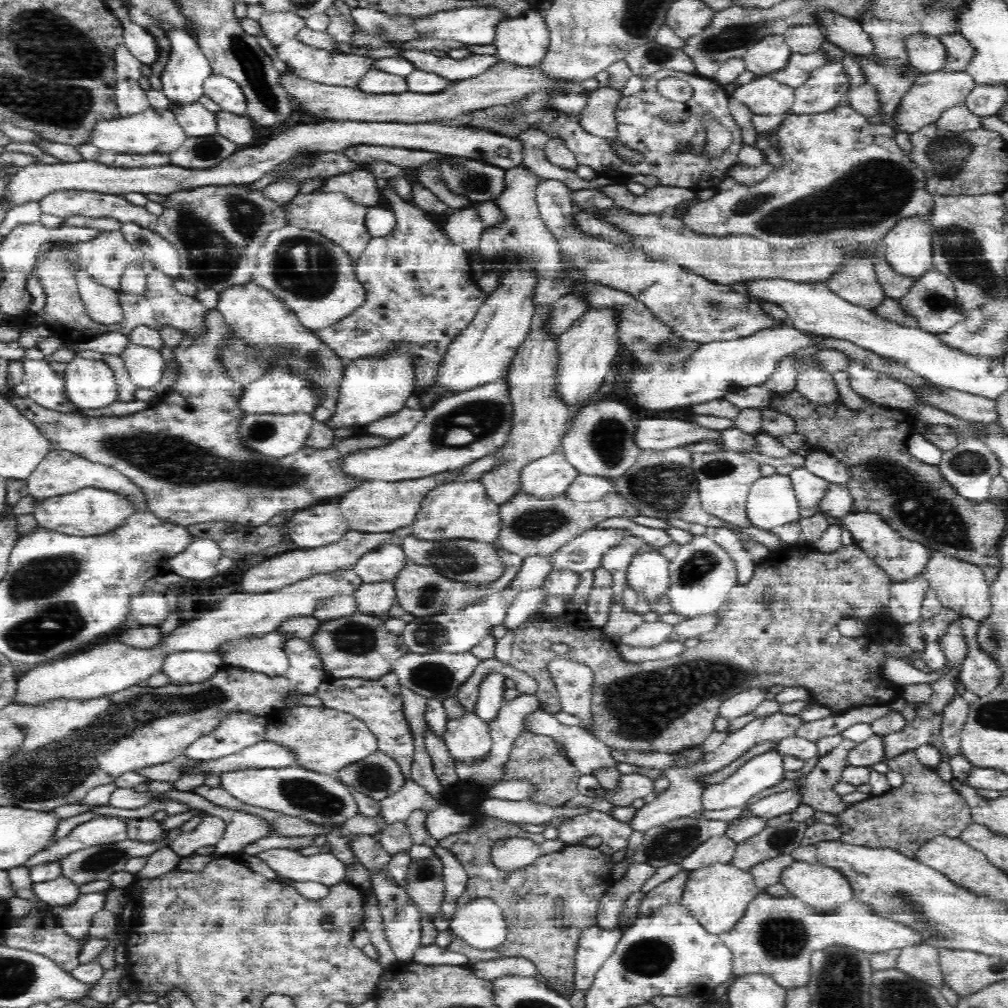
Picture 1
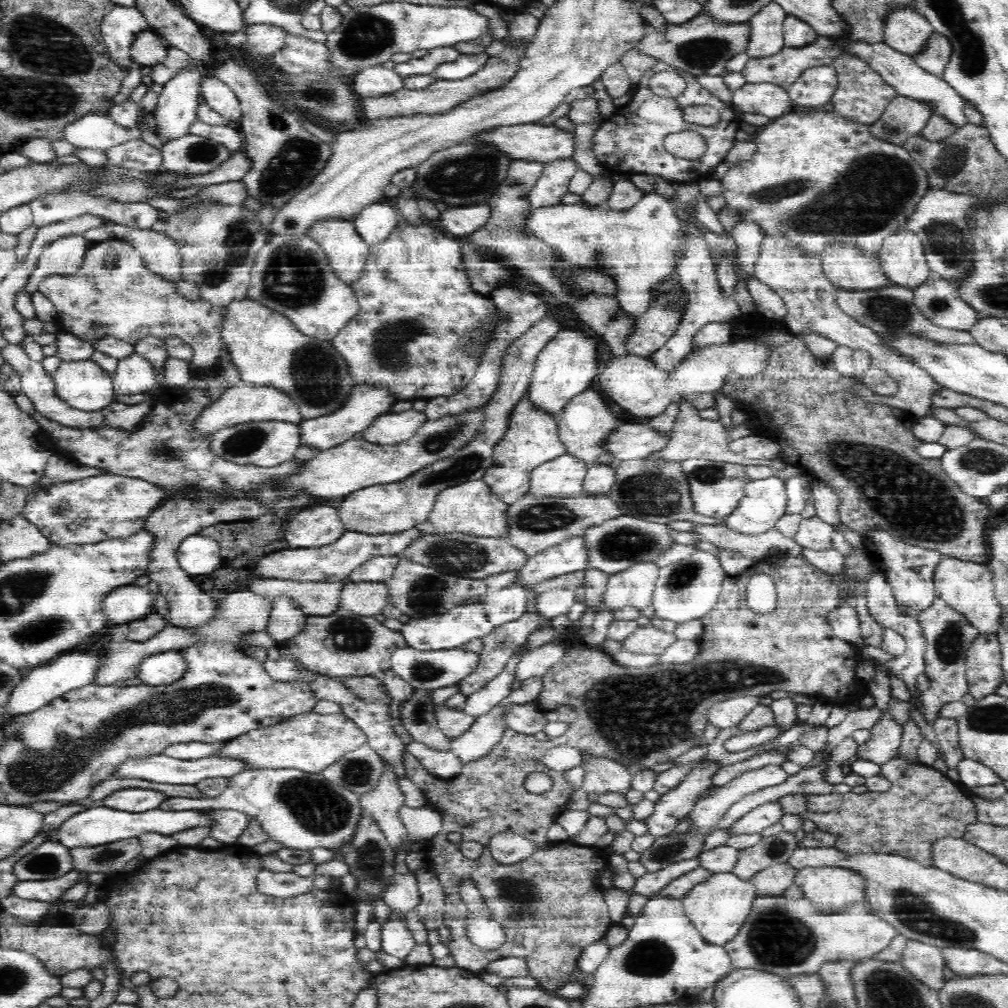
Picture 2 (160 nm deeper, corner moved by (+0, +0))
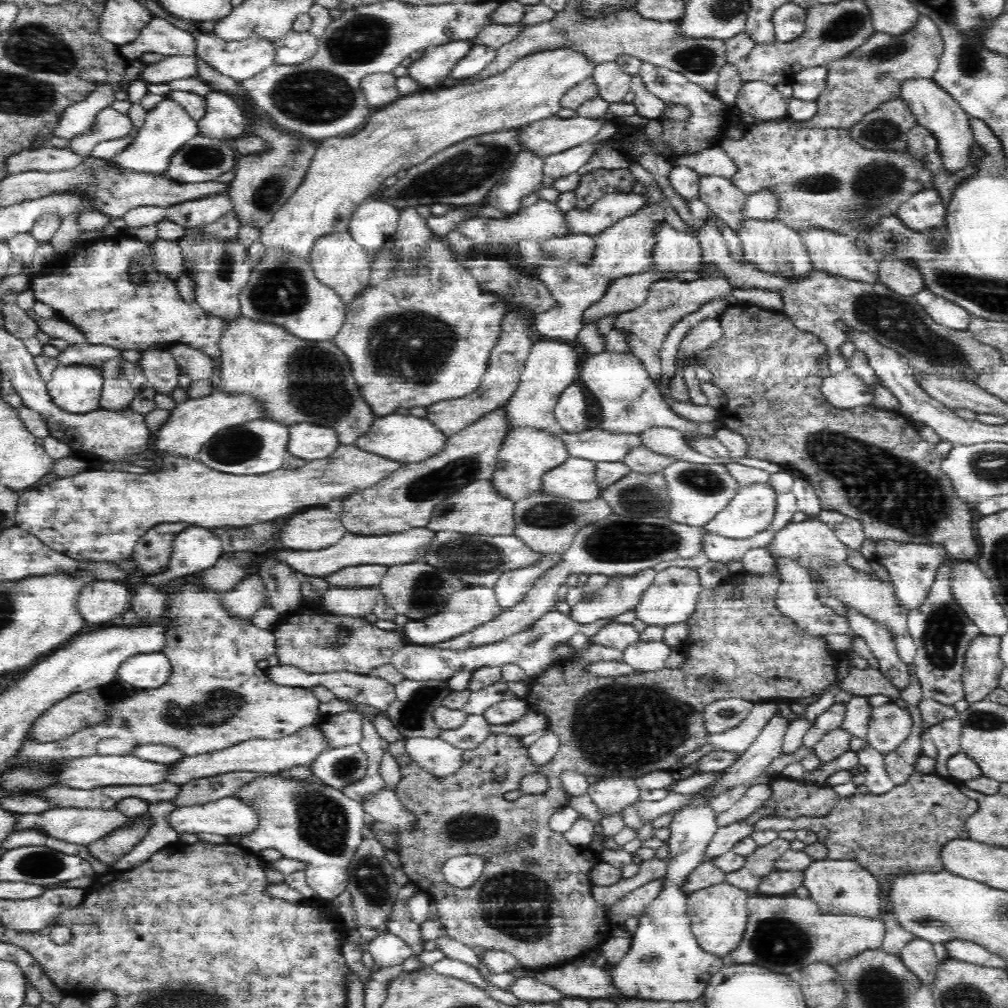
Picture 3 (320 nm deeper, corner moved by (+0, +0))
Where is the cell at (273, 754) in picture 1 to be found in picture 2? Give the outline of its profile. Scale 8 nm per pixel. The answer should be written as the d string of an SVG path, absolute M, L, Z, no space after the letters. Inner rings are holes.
M165 754L148 757L139 760L136 763L124 763L117 776L120 777L144 777L146 780L156 781L158 783L172 784L173 786L192 786L202 783L207 778L232 778L240 772L252 768L251 761L246 756L222 756L221 754L199 758L196 760L182 760L172 758Z

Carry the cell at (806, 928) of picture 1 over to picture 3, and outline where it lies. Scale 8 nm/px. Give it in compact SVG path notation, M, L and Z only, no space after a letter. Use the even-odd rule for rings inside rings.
M752 893L747 900L748 921L740 944L736 945L726 960L732 964L744 964L783 975L791 973L795 969L803 969L810 964L824 963L835 967L839 962L854 959L866 951L875 951L881 948L884 942L887 926L886 922L879 917L868 917L852 914L822 913L812 898L800 898L795 894L790 895L760 895Z

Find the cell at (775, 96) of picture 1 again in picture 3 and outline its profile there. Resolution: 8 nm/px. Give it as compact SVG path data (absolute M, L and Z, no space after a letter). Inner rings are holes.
M764 81L745 82L733 105L736 113L750 115L756 121L772 121L788 117L789 99L775 85Z

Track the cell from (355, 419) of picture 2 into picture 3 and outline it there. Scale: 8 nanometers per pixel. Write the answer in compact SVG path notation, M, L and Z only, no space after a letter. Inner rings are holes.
M311 422L291 423L289 454L316 460L330 456L340 445L340 433L335 425L312 424Z

